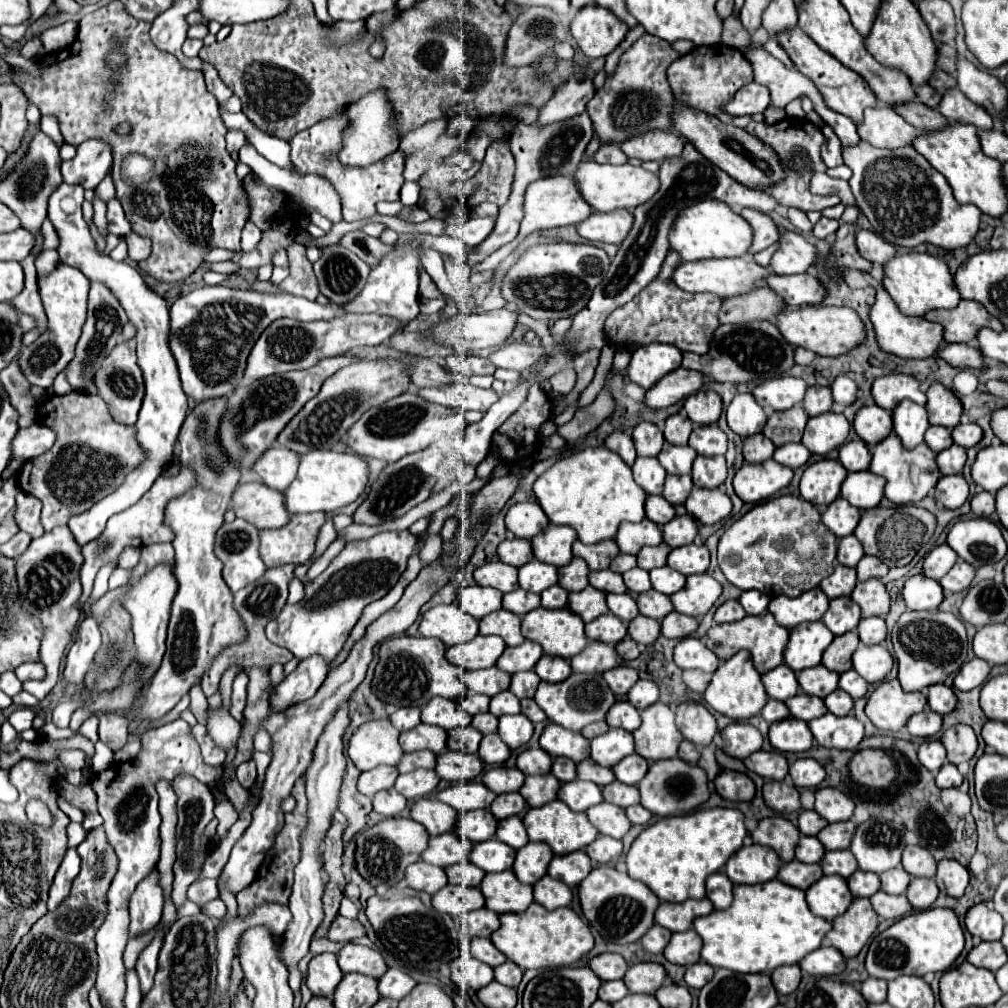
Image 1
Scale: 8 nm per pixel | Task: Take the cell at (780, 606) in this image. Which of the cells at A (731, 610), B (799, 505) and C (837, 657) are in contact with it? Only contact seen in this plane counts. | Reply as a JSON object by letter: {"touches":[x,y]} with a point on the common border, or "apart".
{"A":"apart","B":{"touches":[793,596]},"C":"apart"}

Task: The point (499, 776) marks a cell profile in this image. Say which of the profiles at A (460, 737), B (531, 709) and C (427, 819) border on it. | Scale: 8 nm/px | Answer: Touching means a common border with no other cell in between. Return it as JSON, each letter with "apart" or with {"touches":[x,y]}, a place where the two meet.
{"A":"apart","B":"apart","C":"apart"}

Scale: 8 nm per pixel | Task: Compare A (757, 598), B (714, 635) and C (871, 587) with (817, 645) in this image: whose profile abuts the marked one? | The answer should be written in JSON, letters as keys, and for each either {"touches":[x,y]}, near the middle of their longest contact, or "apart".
{"A":"apart","B":{"touches":[785,646]},"C":"apart"}

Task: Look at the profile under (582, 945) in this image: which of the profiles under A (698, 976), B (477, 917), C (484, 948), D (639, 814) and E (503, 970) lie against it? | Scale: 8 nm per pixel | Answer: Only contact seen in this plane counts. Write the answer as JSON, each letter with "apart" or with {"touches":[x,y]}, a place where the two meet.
{"A":"apart","B":{"touches":[498,927]},"C":{"touches":[498,949]},"D":"apart","E":{"touches":[516,964]}}

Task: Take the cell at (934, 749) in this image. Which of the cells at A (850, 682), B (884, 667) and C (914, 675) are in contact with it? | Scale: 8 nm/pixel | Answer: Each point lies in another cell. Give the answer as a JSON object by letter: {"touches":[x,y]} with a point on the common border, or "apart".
{"A":"apart","B":"apart","C":"apart"}

